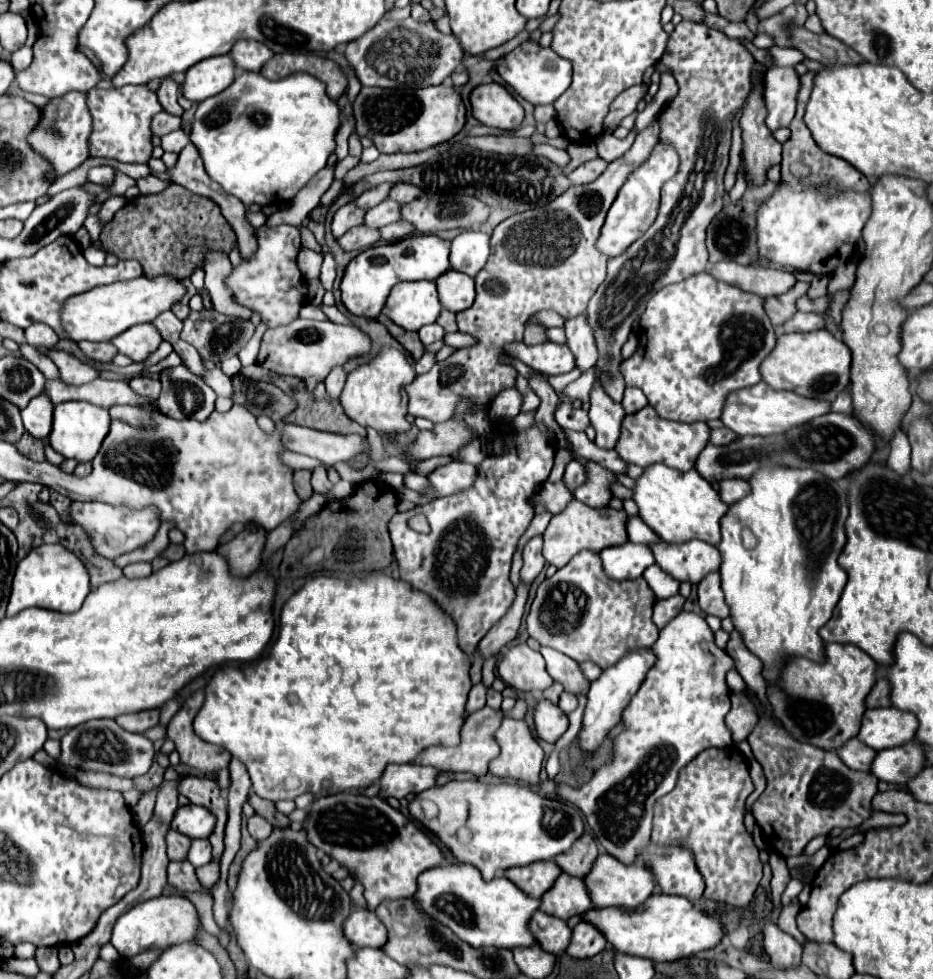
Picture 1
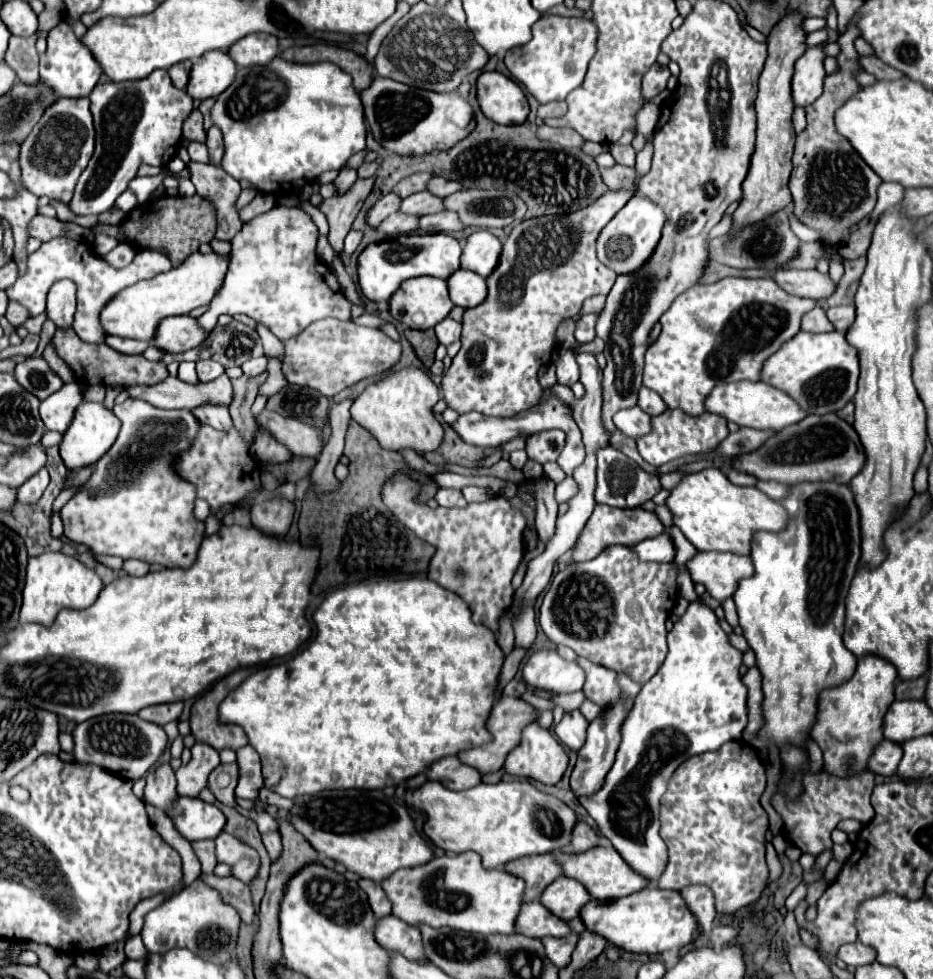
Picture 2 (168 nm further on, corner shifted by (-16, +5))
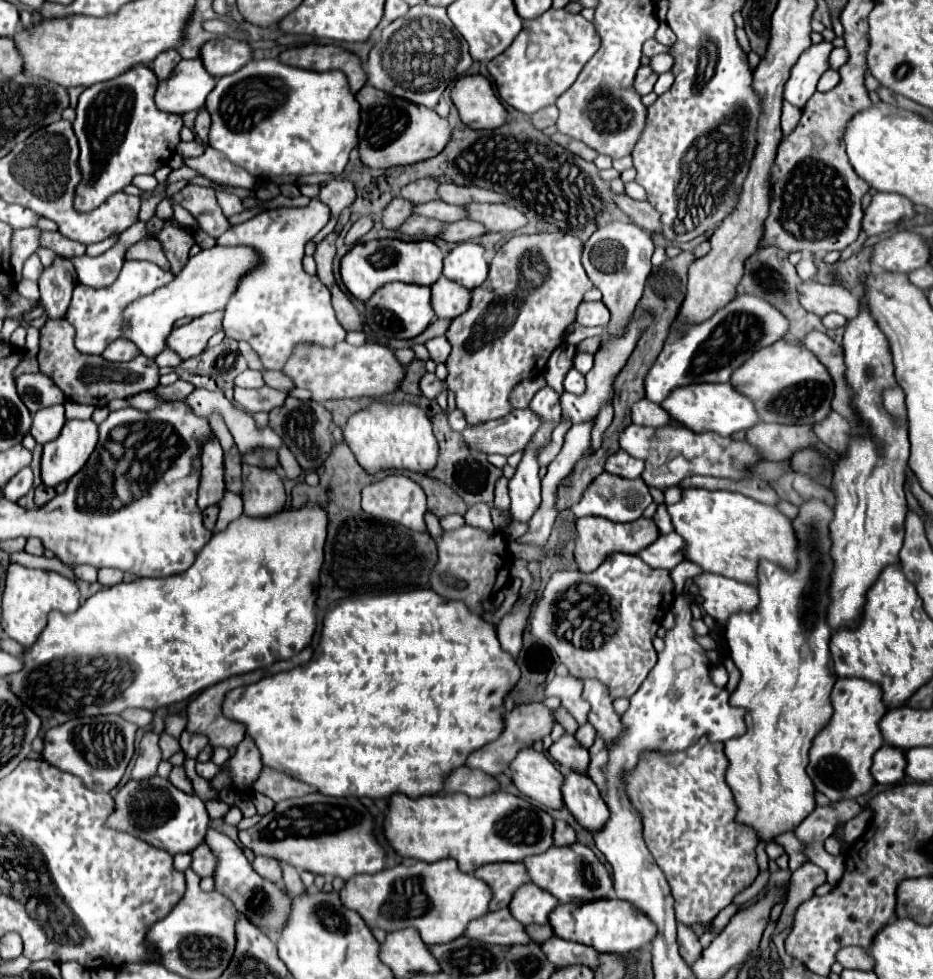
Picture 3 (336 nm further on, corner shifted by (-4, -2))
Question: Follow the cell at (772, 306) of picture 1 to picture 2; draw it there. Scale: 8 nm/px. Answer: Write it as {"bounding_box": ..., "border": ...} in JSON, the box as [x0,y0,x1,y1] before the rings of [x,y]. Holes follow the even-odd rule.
{"bounding_box":[802,308,834,334],"border":[[[814,308],[812,312],[808,312],[802,318],[802,330],[820,334],[820,332],[834,332],[834,326],[830,324],[830,320],[826,318],[826,312],[822,308]]]}

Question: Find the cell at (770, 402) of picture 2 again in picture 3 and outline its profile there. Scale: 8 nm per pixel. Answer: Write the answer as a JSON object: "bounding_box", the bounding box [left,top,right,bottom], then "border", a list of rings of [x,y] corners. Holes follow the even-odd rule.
{"bounding_box":[662,383,762,437],"border":[[[700,383],[696,387],[680,387],[680,391],[672,391],[672,399],[668,399],[668,403],[662,403],[662,407],[670,413],[670,417],[676,415],[676,419],[680,419],[692,431],[714,431],[724,437],[730,437],[738,431],[748,431],[762,421],[752,399],[738,393],[730,383]]]}

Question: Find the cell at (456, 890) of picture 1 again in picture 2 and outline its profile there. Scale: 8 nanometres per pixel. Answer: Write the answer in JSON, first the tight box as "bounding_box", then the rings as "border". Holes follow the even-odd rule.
{"bounding_box":[382,852,524,934],"border":[[[476,852],[456,856],[436,856],[420,868],[402,868],[382,884],[392,902],[392,916],[418,926],[454,928],[478,934],[514,934],[516,916],[522,906],[524,882],[504,868],[486,870]]]}

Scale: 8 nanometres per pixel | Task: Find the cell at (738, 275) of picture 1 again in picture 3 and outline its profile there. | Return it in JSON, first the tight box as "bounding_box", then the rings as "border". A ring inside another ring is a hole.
{"bounding_box":[796,281,858,319],"border":[[[806,281],[796,287],[800,295],[800,305],[816,313],[818,317],[824,317],[828,313],[840,313],[846,319],[852,319],[856,315],[858,297],[852,297],[852,293],[840,285],[822,285],[816,281]]]}

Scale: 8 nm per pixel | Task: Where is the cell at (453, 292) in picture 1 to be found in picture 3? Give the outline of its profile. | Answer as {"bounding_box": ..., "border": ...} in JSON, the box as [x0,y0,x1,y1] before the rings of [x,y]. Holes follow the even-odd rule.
{"bounding_box":[432,275,470,319],"border":[[[442,275],[432,285],[432,307],[436,311],[436,317],[454,319],[470,307],[470,291],[464,285]]]}

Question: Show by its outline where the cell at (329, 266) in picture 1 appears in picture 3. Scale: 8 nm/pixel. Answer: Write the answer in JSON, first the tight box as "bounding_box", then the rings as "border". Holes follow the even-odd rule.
{"bounding_box":[344,217,372,245],"border":[[[360,217],[350,229],[348,229],[348,233],[346,233],[346,237],[344,237],[344,243],[346,245],[356,245],[358,241],[360,241],[360,237],[364,235],[364,233],[368,233],[372,229],[372,219],[370,217]]]}

